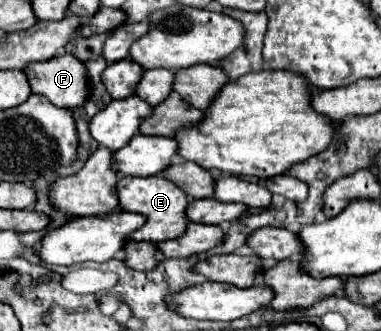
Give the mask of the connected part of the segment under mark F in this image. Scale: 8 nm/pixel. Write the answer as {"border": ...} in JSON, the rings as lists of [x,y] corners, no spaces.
{"border":[[[72,54],[54,56],[24,68],[32,94],[46,96],[54,106],[76,108],[88,98],[86,66]]]}

